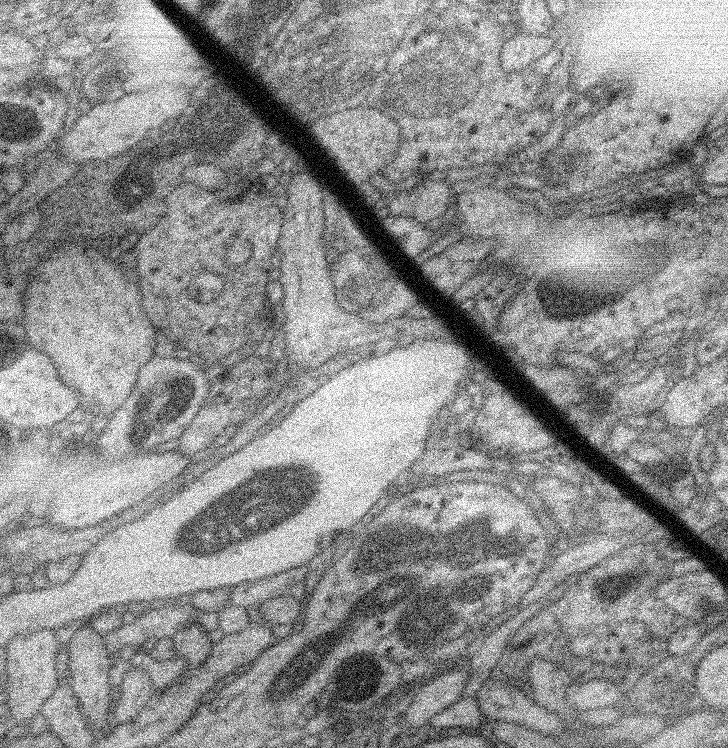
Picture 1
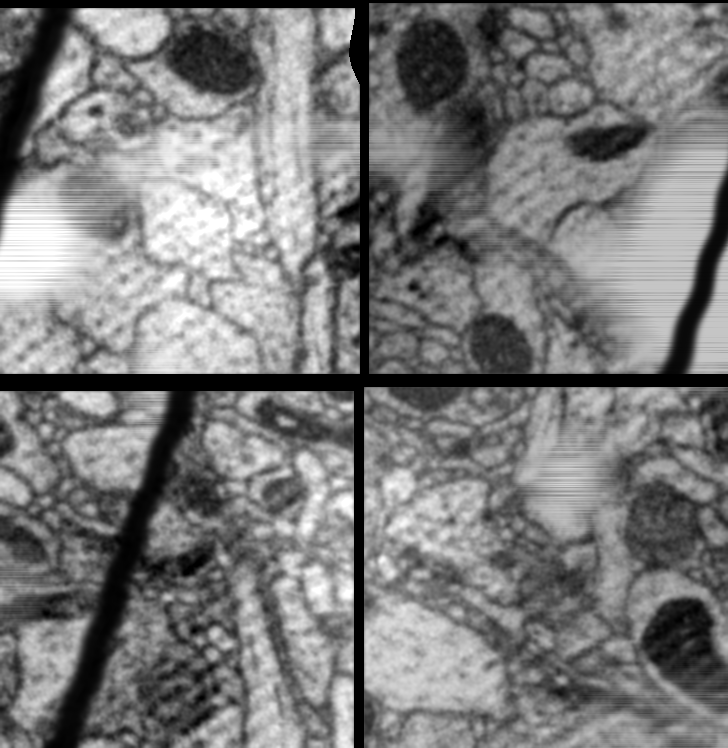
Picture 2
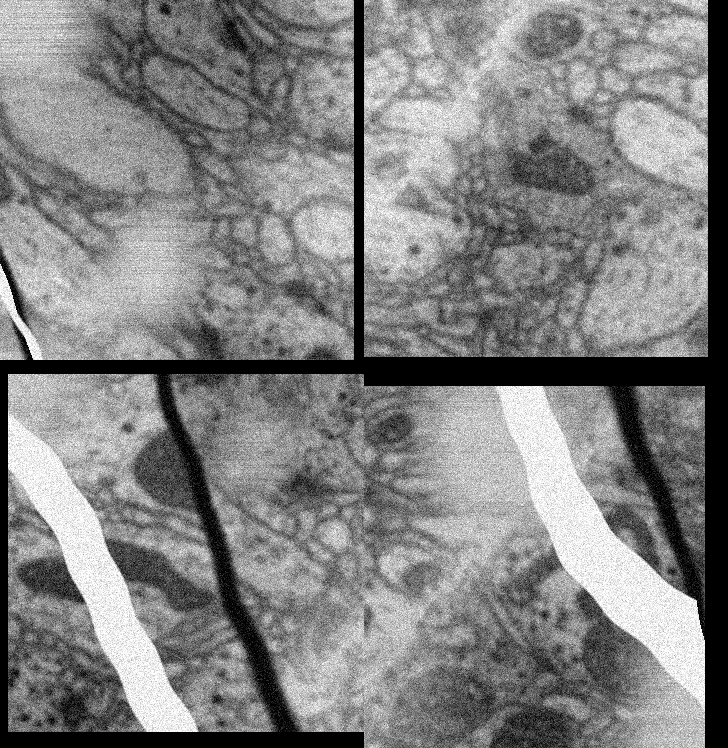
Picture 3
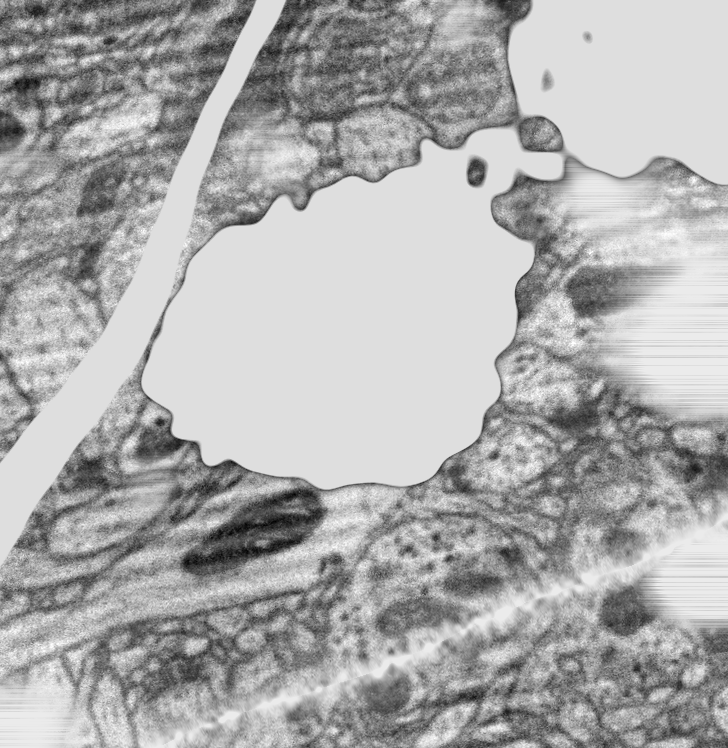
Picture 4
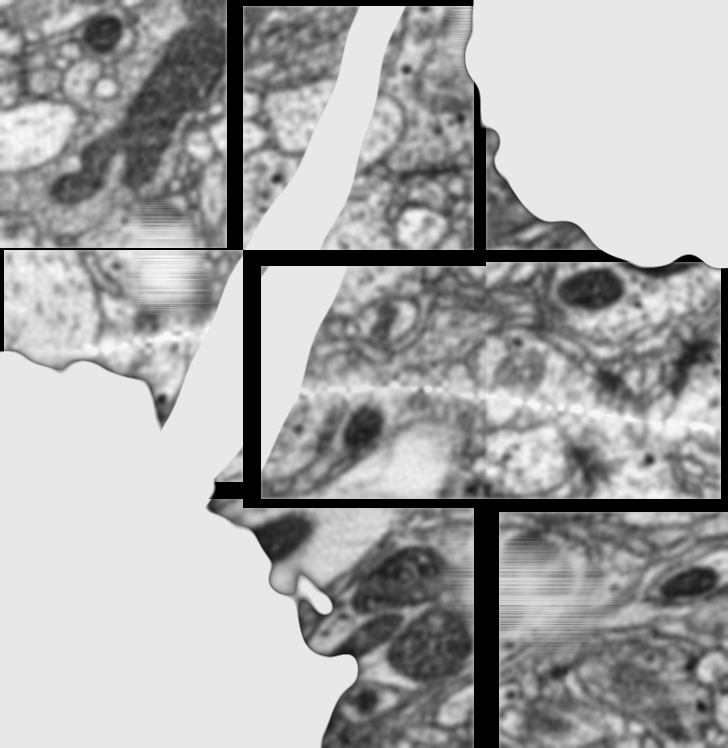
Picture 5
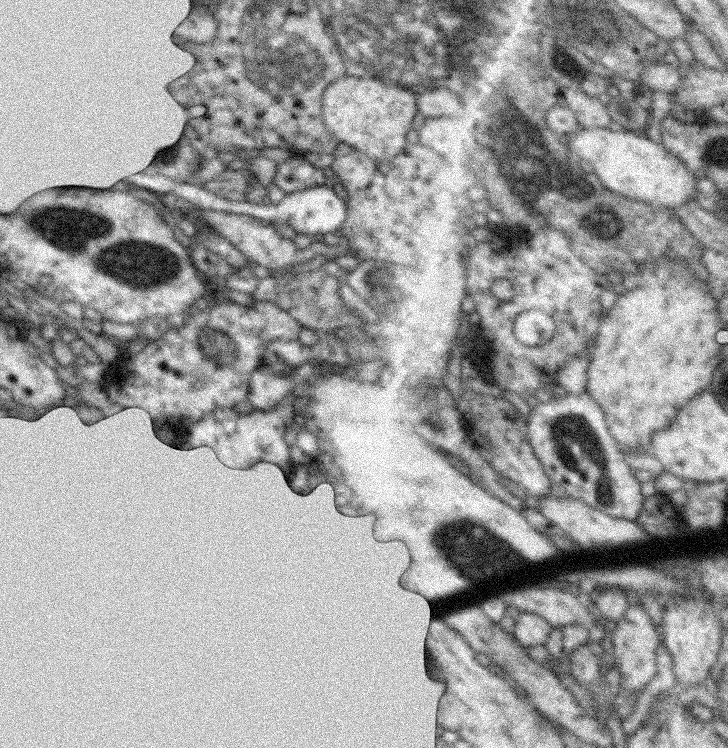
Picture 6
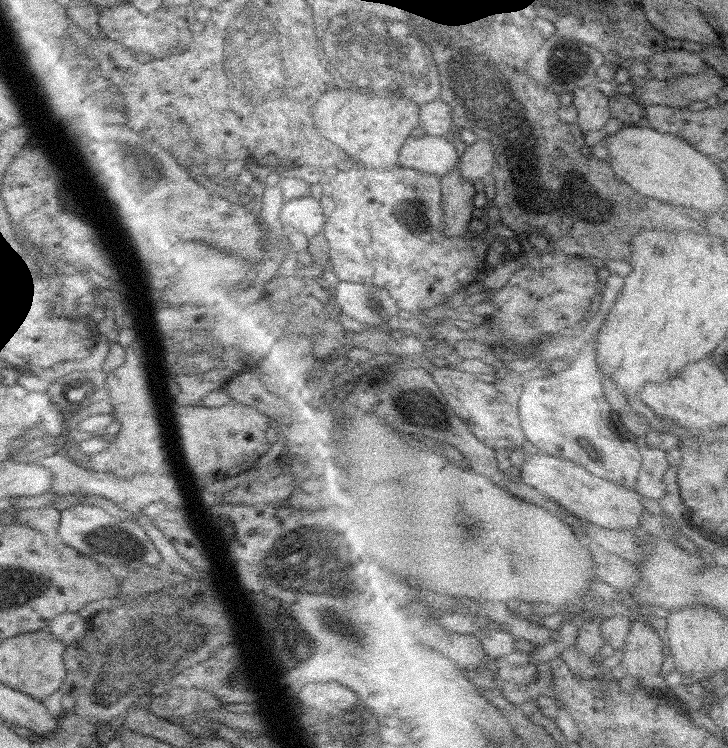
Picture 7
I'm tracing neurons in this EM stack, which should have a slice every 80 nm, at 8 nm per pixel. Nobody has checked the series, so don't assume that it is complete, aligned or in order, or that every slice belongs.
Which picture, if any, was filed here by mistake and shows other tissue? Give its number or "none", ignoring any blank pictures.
2

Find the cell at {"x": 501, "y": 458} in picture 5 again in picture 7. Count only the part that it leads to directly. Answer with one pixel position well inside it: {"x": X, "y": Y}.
{"x": 226, "y": 440}

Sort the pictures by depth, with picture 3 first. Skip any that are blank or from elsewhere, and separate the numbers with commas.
3, 7, 5, 6, 1, 4

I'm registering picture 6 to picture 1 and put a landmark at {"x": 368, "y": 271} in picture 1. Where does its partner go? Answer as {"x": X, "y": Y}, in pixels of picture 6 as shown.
{"x": 388, "y": 286}

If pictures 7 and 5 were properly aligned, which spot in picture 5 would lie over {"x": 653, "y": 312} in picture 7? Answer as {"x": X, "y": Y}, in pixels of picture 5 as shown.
{"x": 40, "y": 274}

